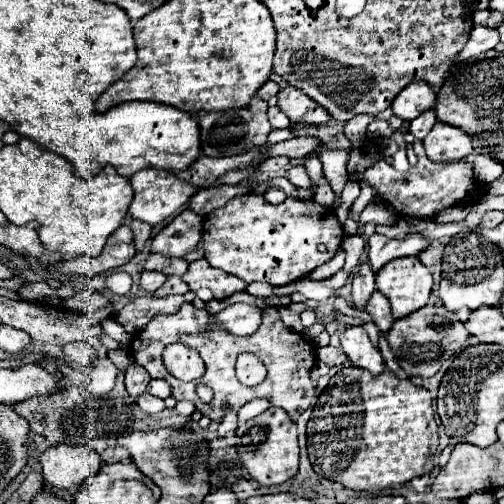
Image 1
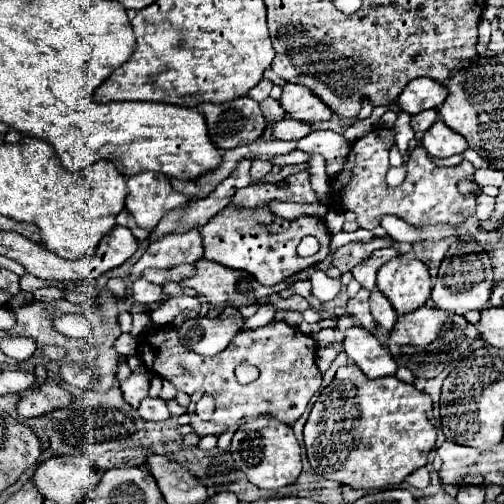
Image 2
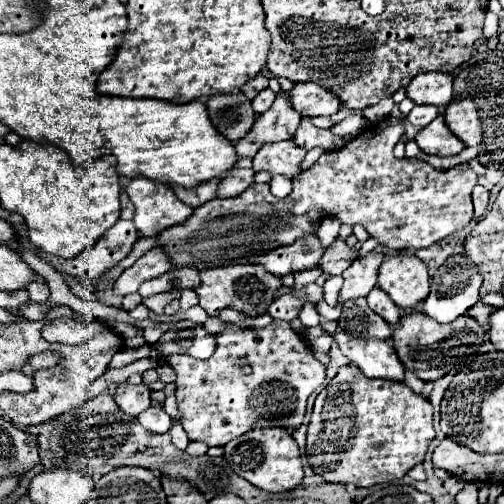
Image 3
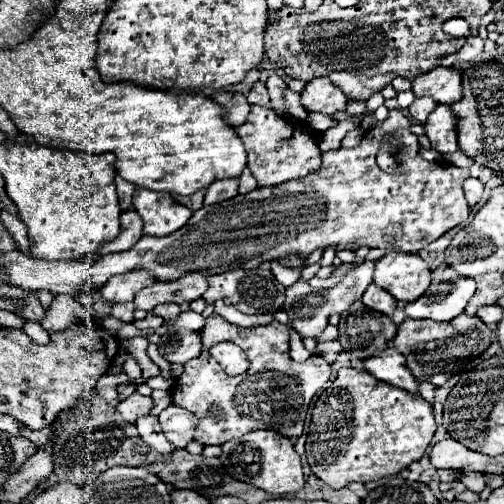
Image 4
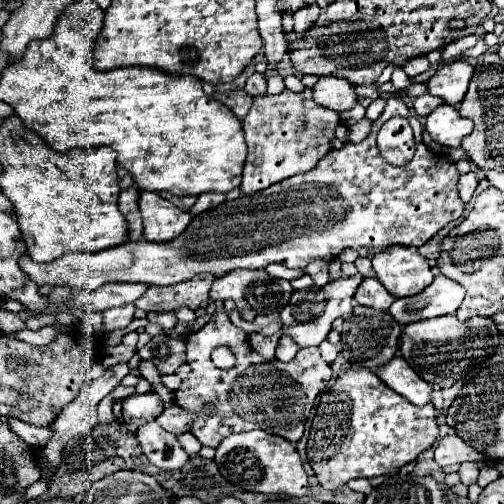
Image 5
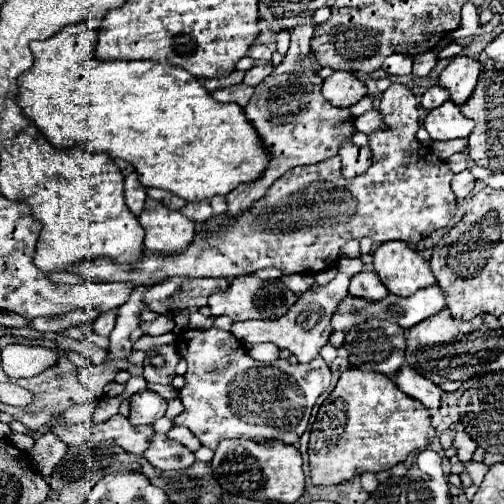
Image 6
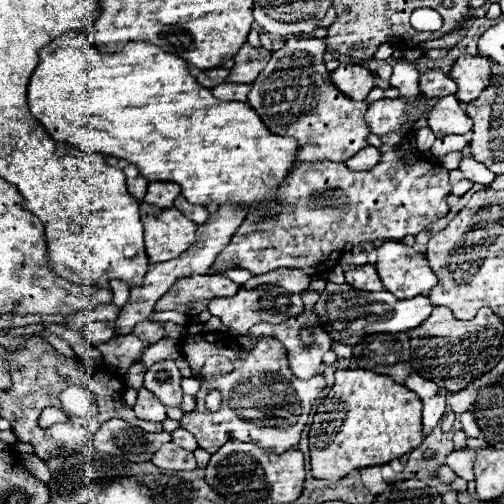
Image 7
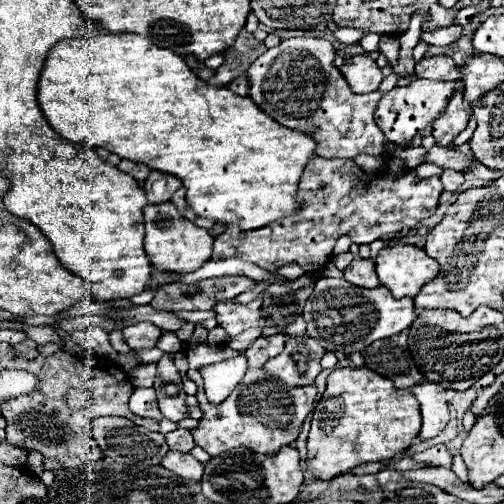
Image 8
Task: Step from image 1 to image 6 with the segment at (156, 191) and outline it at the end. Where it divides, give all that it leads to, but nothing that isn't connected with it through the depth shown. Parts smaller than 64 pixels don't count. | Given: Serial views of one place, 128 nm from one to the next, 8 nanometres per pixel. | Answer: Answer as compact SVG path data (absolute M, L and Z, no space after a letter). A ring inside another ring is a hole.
M146 198L138 220L146 230L146 254L182 254L194 240L194 222L152 198Z

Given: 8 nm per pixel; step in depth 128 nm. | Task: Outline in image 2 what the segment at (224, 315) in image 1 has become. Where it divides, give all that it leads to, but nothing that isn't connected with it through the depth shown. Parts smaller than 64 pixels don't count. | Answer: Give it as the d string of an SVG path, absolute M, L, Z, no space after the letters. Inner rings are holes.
M196 316L178 328L180 342L200 356L216 356L230 344L232 336L242 328L242 322L244 320Z

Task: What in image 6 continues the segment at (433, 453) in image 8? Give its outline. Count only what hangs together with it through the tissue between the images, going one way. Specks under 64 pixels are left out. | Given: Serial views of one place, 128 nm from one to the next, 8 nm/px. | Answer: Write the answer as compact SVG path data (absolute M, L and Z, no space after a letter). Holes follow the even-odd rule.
M470 460L468 464L456 462L456 464L452 464L451 467L451 473L458 475L468 474L476 486L482 482L482 478L484 478L486 472L488 472L488 466L486 466L484 462L474 462L474 460Z

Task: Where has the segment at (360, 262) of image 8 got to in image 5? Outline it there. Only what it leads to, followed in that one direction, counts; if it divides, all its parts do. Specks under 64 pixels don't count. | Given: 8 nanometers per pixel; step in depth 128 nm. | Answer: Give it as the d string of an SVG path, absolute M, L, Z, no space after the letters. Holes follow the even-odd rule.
M364 278L354 294L354 302L362 306L372 306L376 310L388 310L392 300L396 300L378 278Z

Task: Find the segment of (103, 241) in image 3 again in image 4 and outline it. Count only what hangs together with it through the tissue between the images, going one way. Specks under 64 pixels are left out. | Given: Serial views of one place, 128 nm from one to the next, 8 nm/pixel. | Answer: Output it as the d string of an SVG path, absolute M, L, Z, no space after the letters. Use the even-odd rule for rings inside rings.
M134 208L124 210L124 212L120 214L120 222L122 222L120 236L118 236L116 240L112 240L112 242L108 244L108 248L100 248L100 252L84 256L86 260L94 260L94 258L100 256L102 252L124 252L124 250L132 248L132 244L136 244L136 240L140 240L140 236L144 234L144 232L142 232L142 220L140 220L140 216L134 212Z

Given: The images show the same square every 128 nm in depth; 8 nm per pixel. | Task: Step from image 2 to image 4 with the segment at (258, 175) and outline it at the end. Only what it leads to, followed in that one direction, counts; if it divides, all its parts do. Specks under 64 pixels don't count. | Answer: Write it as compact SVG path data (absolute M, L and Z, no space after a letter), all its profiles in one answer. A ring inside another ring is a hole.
M238 178L236 180L216 180L208 186L206 196L204 196L204 204L216 204L216 202L224 202L228 198L234 198L238 194Z

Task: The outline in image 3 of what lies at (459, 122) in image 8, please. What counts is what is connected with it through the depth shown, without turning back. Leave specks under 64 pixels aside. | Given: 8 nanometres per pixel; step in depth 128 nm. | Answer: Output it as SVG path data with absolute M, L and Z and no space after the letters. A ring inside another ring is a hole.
M438 114L428 126L424 126L416 134L416 144L426 154L436 154L436 156L454 156L464 150L464 144L450 132L442 114Z

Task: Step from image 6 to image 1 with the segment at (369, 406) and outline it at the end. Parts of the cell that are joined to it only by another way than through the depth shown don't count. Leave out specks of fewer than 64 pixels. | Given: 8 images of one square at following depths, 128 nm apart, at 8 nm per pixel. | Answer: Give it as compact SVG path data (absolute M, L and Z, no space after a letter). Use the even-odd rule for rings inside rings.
M358 366L338 370L328 386L350 386L350 390L360 390L364 412L312 418L308 422L308 456L312 468L320 476L352 490L376 494L424 474L430 454L438 448L438 424L434 422L428 390L414 386L408 378L398 378L390 370L372 376ZM352 432L362 432L364 440L352 440Z

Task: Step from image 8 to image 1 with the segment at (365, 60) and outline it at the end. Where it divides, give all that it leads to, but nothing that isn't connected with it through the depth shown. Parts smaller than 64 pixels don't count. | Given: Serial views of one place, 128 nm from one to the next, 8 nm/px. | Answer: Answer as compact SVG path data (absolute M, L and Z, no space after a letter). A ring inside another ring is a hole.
M286 86L278 92L278 108L290 118L292 124L326 124L330 120L328 112L320 108L314 100L308 100L304 92L296 90L294 86Z

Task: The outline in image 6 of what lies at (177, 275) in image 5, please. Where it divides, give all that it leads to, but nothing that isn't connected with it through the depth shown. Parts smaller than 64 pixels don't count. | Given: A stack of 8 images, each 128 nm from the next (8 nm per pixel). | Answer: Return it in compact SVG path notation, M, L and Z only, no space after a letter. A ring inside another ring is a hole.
M392 84L382 94L380 112L384 112L384 122L388 124L388 128L370 134L372 166L364 174L352 180L346 180L342 176L339 157L328 158L312 166L298 166L286 172L284 176L280 176L248 212L236 218L218 236L214 236L212 240L194 238L192 246L186 248L184 254L180 256L144 256L138 268L116 266L112 264L112 260L88 260L88 262L74 266L72 272L82 274L88 282L128 282L130 280L132 284L156 284L158 280L172 278L172 276L236 278L236 276L252 274L268 266L274 266L282 270L284 274L294 274L294 272L316 274L320 270L332 268L338 262L340 248L352 238L360 240L364 236L370 236L378 244L388 242L388 240L402 240L408 244L418 242L430 232L448 226L450 218L456 212L456 200L450 188L450 180L454 176L450 166L442 162L436 154L432 154L432 150L424 148L416 138L416 130L420 126L416 106L418 106L416 96L404 84Z

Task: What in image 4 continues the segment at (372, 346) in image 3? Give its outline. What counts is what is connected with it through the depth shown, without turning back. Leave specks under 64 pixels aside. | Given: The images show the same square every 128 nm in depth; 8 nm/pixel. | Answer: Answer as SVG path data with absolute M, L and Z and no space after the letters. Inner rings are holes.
M388 348L380 352L380 356L372 356L372 360L364 362L364 368L376 376L378 380L396 386L400 390L406 390L410 394L418 394L418 380L412 376L412 372L406 366L406 360L396 348Z

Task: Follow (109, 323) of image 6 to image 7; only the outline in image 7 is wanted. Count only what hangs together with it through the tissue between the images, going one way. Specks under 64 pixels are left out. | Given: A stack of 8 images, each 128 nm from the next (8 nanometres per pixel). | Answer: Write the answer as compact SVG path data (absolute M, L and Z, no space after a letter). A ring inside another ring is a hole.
M90 322L82 328L82 336L88 342L108 342L114 336L114 330L106 322Z

